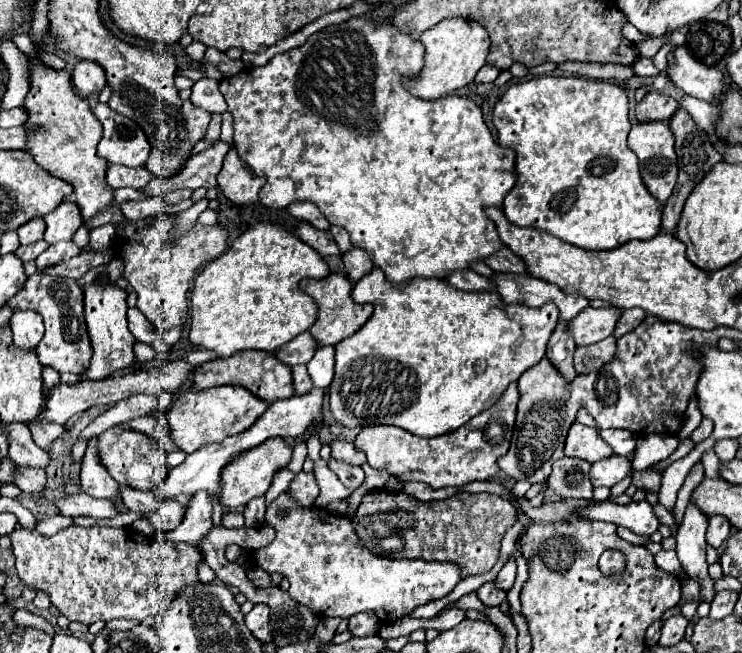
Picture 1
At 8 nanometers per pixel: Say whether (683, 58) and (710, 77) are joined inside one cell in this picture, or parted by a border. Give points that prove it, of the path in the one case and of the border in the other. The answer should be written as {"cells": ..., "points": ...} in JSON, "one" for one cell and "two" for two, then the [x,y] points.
{"cells":"one","points":[[697,69]]}

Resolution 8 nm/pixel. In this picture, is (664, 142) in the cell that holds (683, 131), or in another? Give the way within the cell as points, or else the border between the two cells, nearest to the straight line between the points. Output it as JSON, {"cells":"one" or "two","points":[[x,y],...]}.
{"cells":"two","points":[[663,207],[672,195],[679,172],[675,151],[675,138],[670,130],[669,123]]}

